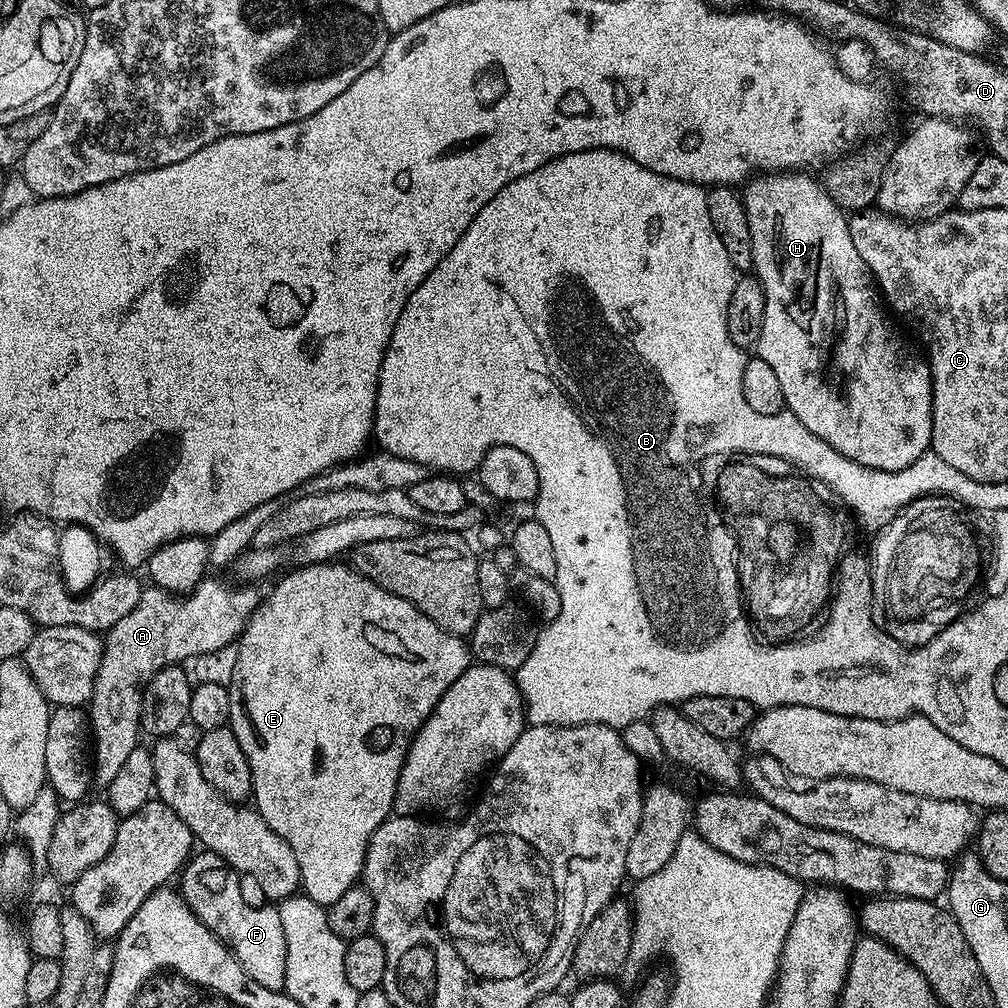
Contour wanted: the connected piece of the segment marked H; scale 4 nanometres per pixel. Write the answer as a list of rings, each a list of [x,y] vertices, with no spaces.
[[[789,170],[786,172],[765,172],[756,174],[751,177],[743,185],[742,195],[744,198],[744,209],[746,210],[746,222],[750,222],[750,242],[754,242],[754,262],[752,267],[754,275],[760,281],[762,290],[766,294],[766,314],[762,314],[762,334],[757,338],[754,345],[755,355],[762,358],[762,362],[768,363],[774,370],[774,375],[778,377],[778,382],[782,386],[782,398],[787,411],[794,414],[794,418],[798,418],[798,422],[802,422],[802,426],[806,426],[806,430],[810,430],[810,434],[818,434],[818,438],[822,438],[822,442],[830,442],[830,446],[834,446],[834,450],[838,450],[838,454],[842,454],[846,458],[850,458],[854,462],[858,462],[862,466],[870,466],[874,470],[886,470],[887,472],[897,472],[906,466],[910,466],[914,462],[918,462],[918,458],[922,458],[924,452],[929,451],[932,446],[932,371],[928,365],[927,359],[919,351],[911,352],[906,345],[900,341],[900,336],[896,333],[894,325],[888,321],[889,313],[886,311],[885,301],[882,299],[882,293],[877,285],[876,279],[872,277],[872,271],[866,266],[866,262],[862,262],[862,254],[858,254],[858,250],[854,246],[854,238],[850,238],[850,226],[848,225],[849,217],[846,215],[845,209],[834,202],[834,198],[830,198],[827,188],[819,179],[815,180],[815,175],[807,174],[802,170]]]

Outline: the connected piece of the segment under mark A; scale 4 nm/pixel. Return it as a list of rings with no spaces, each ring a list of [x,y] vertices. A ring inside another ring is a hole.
[[[205,578],[185,596],[167,592],[164,588],[145,587],[138,606],[134,606],[122,622],[108,629],[102,640],[104,653],[90,701],[95,783],[97,780],[101,786],[107,786],[114,782],[130,750],[141,743],[140,715],[144,688],[152,681],[154,674],[158,674],[158,670],[171,664],[183,665],[184,660],[191,661],[239,640],[246,622],[261,602],[262,592],[251,583],[235,583],[223,584],[220,580]]]

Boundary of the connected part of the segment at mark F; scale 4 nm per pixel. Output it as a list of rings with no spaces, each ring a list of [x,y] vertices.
[[[200,850],[189,859],[179,877],[178,891],[190,910],[223,942],[258,986],[284,992],[286,982],[286,934],[282,930],[279,907],[251,908],[244,901],[241,877],[218,854]]]

